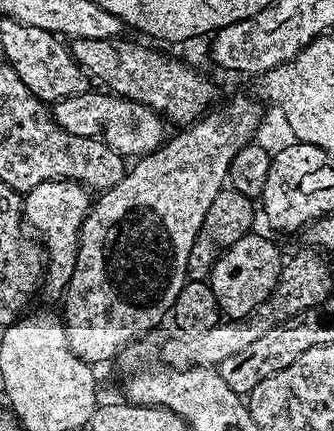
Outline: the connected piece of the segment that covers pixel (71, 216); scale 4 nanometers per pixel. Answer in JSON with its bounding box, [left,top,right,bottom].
[23,179,91,300]

